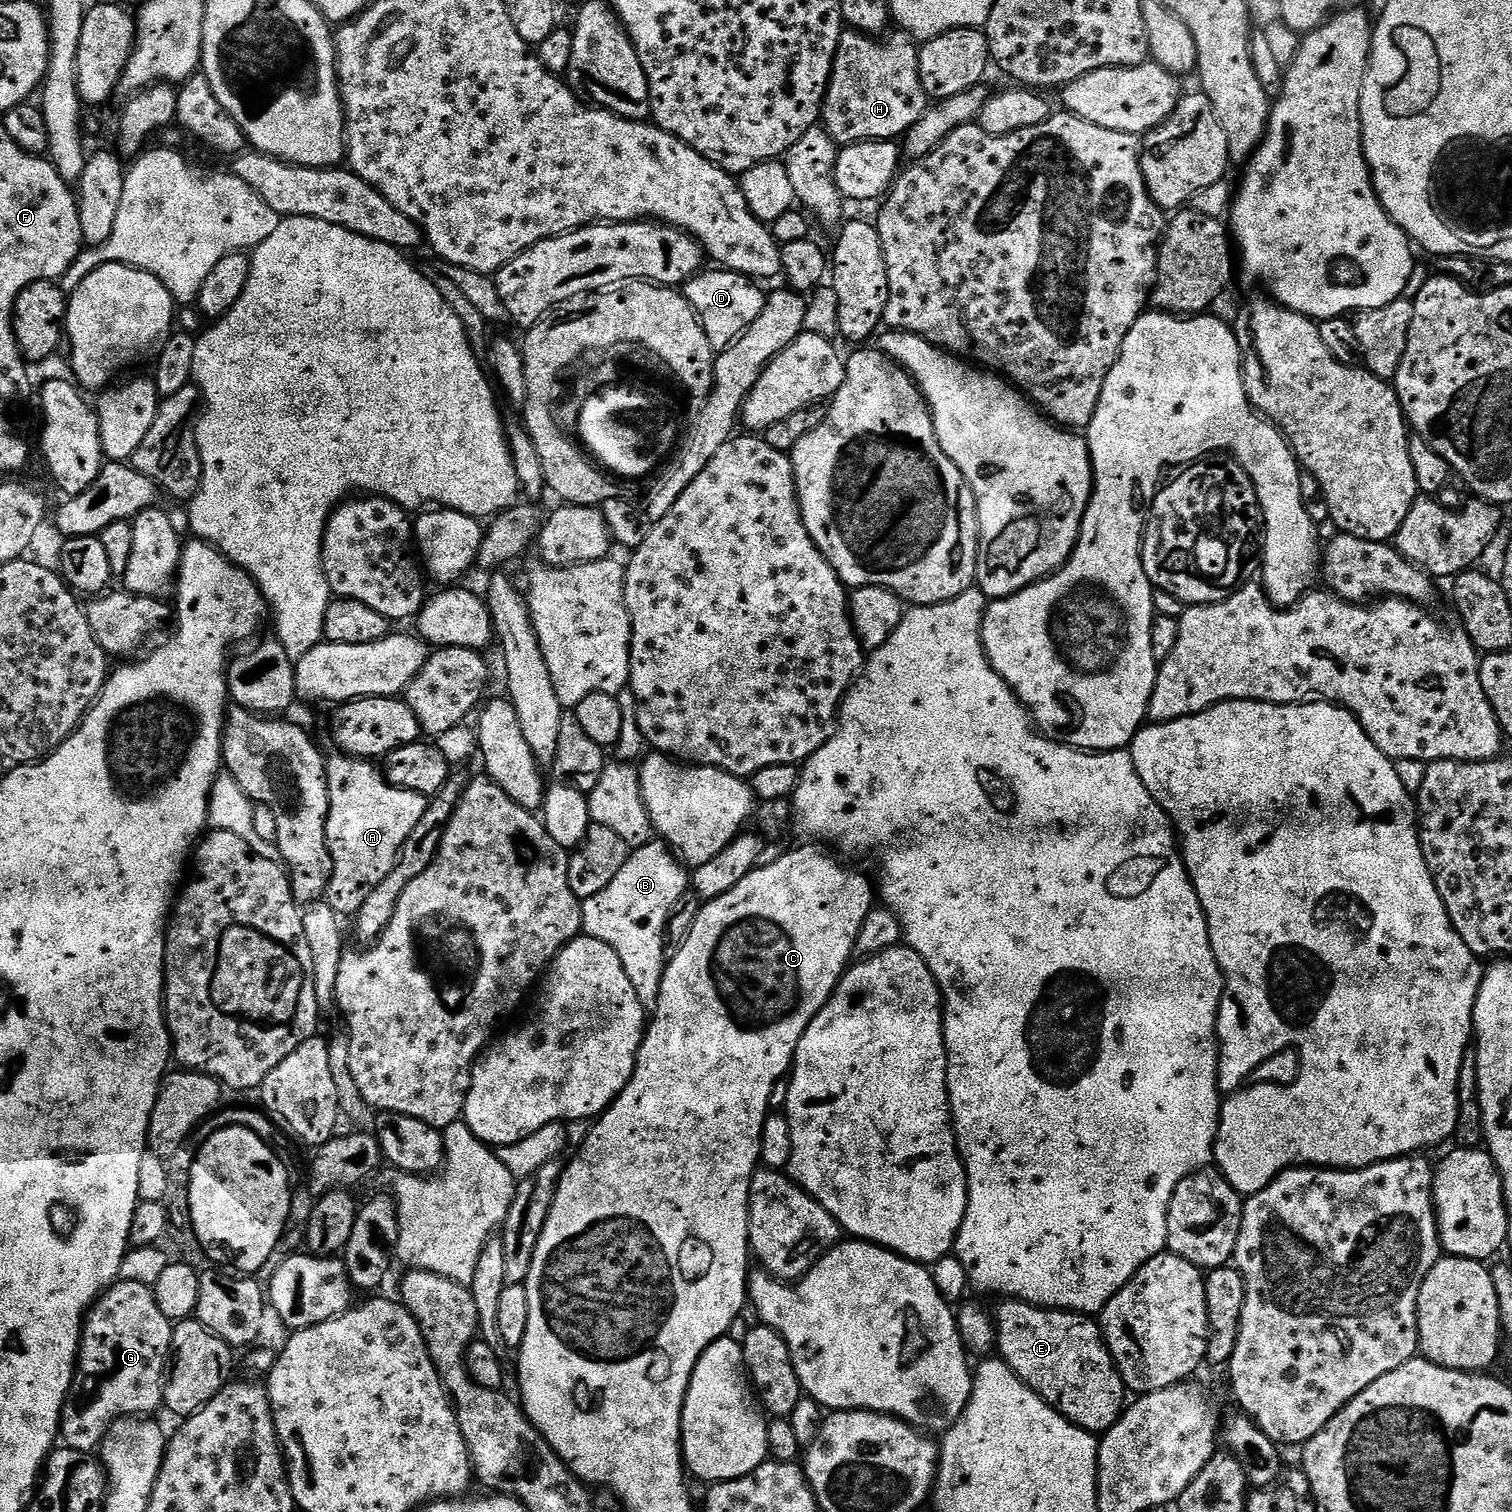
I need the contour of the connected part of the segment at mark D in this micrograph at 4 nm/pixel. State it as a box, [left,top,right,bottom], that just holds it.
[683,270,766,350]

